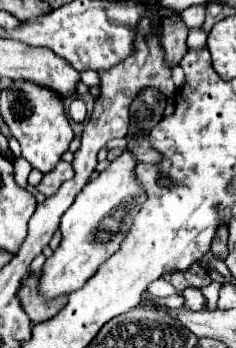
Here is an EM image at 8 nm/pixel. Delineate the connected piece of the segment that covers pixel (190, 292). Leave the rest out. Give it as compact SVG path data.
M186 289L186 291L184 291L184 297L186 297L186 303L184 303L184 307L188 307L188 309L194 309L194 311L206 309L206 299L202 297L202 293L200 293L198 289Z

